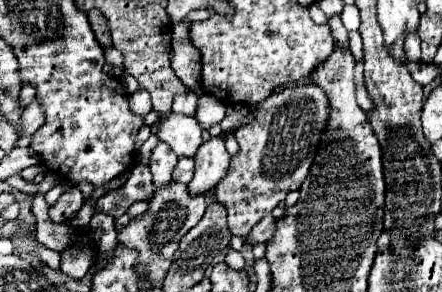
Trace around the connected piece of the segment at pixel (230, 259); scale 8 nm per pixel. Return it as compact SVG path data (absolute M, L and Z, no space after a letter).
M232 249L227 253L225 257L225 263L232 269L245 268L245 260L242 254Z

